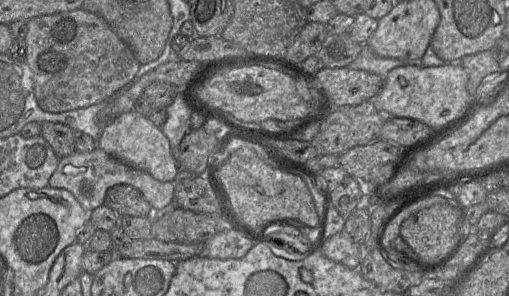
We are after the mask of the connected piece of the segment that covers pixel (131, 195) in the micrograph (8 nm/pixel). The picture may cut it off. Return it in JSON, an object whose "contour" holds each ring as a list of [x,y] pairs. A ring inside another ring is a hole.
{"contour":[[[119,184],[106,191],[104,205],[114,210],[119,216],[147,217],[151,205],[136,188]]]}

